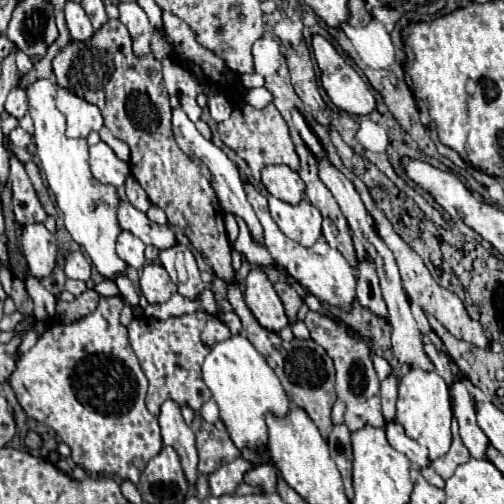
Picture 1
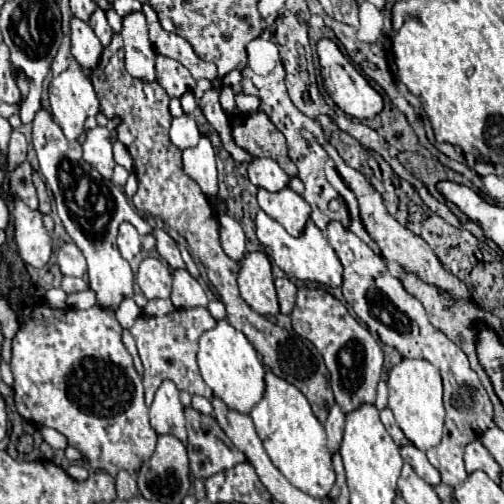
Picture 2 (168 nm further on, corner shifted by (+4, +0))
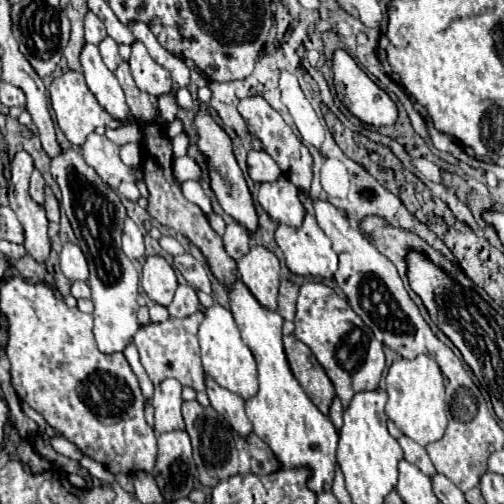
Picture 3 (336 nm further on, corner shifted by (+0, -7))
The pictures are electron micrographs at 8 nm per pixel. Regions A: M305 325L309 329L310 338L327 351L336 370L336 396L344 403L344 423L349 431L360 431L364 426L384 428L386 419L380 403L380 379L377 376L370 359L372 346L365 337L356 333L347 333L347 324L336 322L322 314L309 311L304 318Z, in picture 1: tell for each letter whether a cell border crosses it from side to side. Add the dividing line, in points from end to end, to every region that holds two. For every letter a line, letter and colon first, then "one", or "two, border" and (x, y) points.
A: one

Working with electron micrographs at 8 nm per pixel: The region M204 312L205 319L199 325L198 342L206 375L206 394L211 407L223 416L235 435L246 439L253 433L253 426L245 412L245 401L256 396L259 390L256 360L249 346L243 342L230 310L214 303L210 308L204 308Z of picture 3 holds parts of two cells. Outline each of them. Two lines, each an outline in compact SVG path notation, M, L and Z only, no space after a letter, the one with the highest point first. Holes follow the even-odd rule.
M215 303L210 308L204 308L204 312L205 319L199 325L198 342L206 377L215 380L221 388L241 396L244 401L250 400L259 390L257 364L251 349L241 338L233 313Z
M206 377L206 394L210 400L211 407L223 416L223 419L231 426L235 435L246 439L253 433L251 421L245 412L245 401L241 396L230 390L221 388L212 378Z

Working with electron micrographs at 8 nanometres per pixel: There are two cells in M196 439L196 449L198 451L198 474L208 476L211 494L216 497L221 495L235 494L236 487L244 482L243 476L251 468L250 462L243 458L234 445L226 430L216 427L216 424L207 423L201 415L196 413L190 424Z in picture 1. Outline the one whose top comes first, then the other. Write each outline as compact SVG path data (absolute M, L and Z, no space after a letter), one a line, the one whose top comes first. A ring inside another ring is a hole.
M198 413L194 415L190 428L196 439L198 474L211 475L224 462L234 461L242 456L226 430L219 429L216 424L207 423Z
M237 457L234 461L224 462L221 467L208 475L211 494L216 497L235 494L236 487L244 482L243 476L251 468L250 462Z

